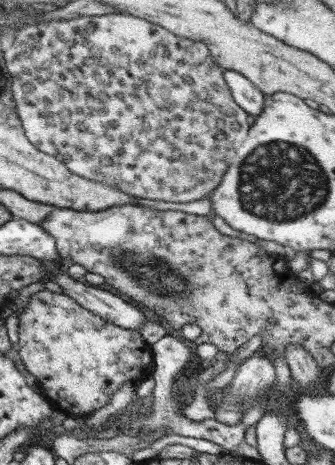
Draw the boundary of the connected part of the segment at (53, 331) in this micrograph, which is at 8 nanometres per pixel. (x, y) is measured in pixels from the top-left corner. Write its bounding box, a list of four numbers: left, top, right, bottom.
[18,289,152,418]

